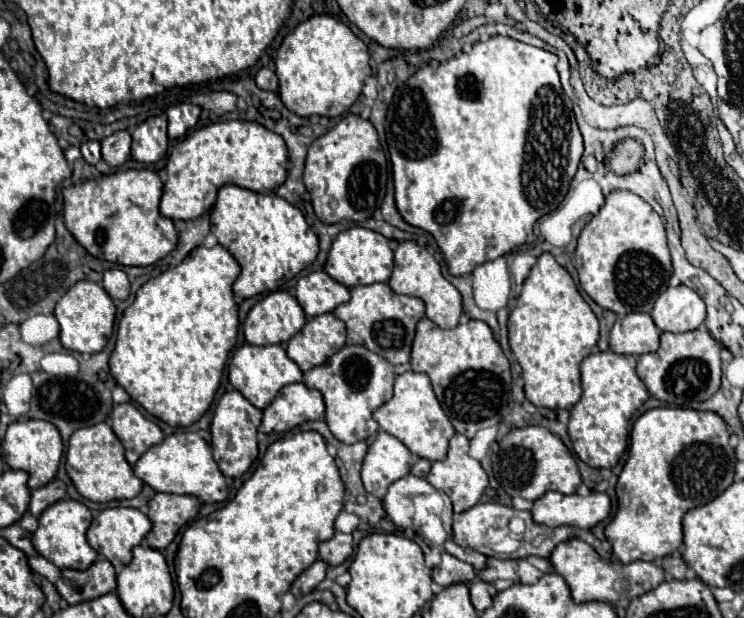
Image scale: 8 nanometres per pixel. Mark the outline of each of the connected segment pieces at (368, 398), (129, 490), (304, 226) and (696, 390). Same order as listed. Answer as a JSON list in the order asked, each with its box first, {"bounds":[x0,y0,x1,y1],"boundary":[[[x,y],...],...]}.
[{"bounds":[304,344,394,444],"boundary":[[[348,344],[344,346],[342,350],[338,350],[328,362],[324,362],[322,366],[316,366],[312,370],[308,370],[304,374],[304,384],[308,388],[314,388],[322,394],[324,398],[324,404],[326,404],[326,422],[328,422],[328,428],[330,432],[344,444],[354,444],[354,442],[360,442],[360,440],[366,440],[370,436],[374,436],[378,432],[378,422],[372,418],[372,412],[388,402],[392,398],[392,386],[394,386],[394,366],[384,360],[382,356],[370,352],[368,348],[364,346],[354,346],[354,344]]]},{"bounds":[64,422,142,502],"boundary":[[[100,422],[88,428],[80,428],[70,436],[66,464],[64,464],[76,490],[92,502],[110,502],[134,498],[142,490],[142,482],[132,474],[130,464],[124,458],[124,448],[108,422]]]},{"bounds":[210,184,318,298],"boundary":[[[234,184],[222,186],[210,220],[218,244],[224,246],[242,268],[232,286],[240,298],[272,292],[280,280],[294,278],[316,260],[318,236],[310,230],[304,214],[276,194],[258,194]]]},{"bounds":[636,326,722,408],"boundary":[[[704,326],[684,334],[664,332],[660,336],[660,348],[652,354],[642,354],[638,358],[636,374],[646,384],[650,396],[674,408],[690,408],[696,402],[712,398],[720,388],[722,378],[720,344],[712,340],[710,332]]]}]

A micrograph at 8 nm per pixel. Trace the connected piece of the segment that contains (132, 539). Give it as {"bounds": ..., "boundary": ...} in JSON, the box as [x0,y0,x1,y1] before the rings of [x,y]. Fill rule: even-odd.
{"bounds":[88,506,152,572],"boundary":[[[122,506],[106,508],[92,520],[88,528],[88,544],[98,554],[102,554],[116,568],[116,572],[120,572],[132,560],[132,548],[144,540],[150,528],[152,528],[152,522],[148,520],[148,516],[136,508],[122,508]]]}

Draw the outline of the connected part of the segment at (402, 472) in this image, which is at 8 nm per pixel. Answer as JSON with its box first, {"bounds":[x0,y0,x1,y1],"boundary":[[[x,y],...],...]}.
{"bounds":[360,432,412,498],"boundary":[[[380,432],[378,438],[370,444],[362,462],[360,474],[366,492],[382,498],[394,480],[410,474],[412,464],[412,452],[398,438]]]}

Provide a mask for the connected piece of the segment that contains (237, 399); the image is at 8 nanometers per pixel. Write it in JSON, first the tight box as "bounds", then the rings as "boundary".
{"bounds":[210,390,262,478],"boundary":[[[232,390],[226,392],[216,408],[214,408],[214,418],[210,424],[210,432],[212,432],[212,450],[214,450],[214,460],[218,464],[218,468],[222,470],[224,476],[228,478],[238,478],[242,476],[252,462],[258,456],[258,446],[256,446],[256,428],[260,426],[262,420],[262,410],[254,408],[240,392]]]}

